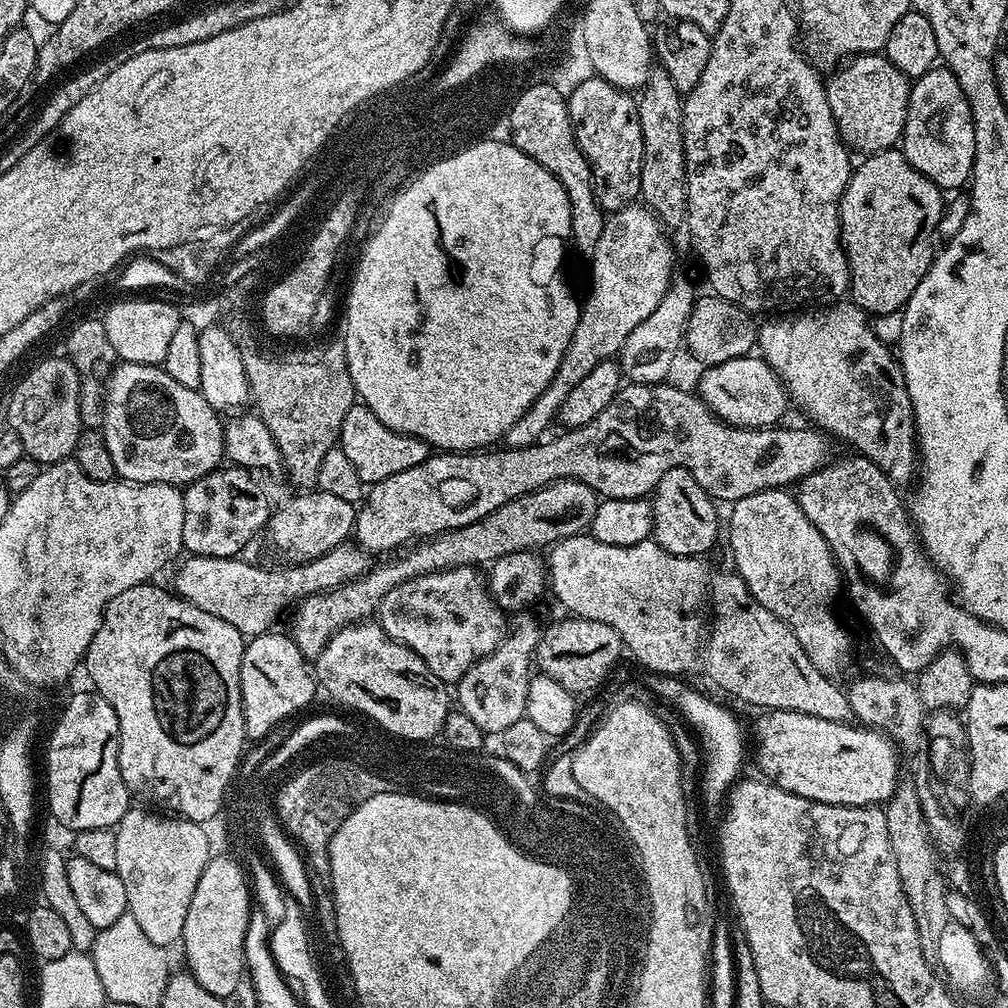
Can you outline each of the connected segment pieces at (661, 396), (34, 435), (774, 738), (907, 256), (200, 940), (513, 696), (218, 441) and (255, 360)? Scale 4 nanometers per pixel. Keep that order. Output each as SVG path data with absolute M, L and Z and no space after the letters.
M628 382L616 393L616 396L610 402L610 406L606 406L606 410L602 410L602 414L598 414L598 418L594 418L594 422L586 422L586 426L582 426L581 428L561 431L561 436L556 436L553 440L545 439L543 442L537 442L525 448L509 448L504 446L501 447L501 452L492 452L496 450L473 450L471 452L441 451L439 454L429 454L426 462L421 462L420 465L414 466L414 470L402 470L402 474L393 474L390 478L383 480L381 484L371 485L367 489L366 495L356 512L354 540L355 543L359 544L369 554L375 554L375 552L388 552L384 554L392 554L397 550L403 549L405 546L411 545L417 538L439 536L441 532L449 532L451 528L470 526L482 518L486 518L486 514L490 514L494 510L506 506L506 502L516 500L520 496L526 495L527 492L538 490L555 480L580 480L583 484L593 488L596 491L597 497L607 498L609 500L638 500L647 497L649 494L655 492L658 482L662 478L662 474L666 474L666 470L670 470L671 468L685 468L686 470L690 470L690 474L694 474L694 478L700 483L702 490L706 490L708 495L717 502L723 502L723 500L735 502L746 498L747 495L758 494L768 489L787 489L790 486L788 484L793 483L792 485L795 485L797 481L809 476L811 472L816 472L819 468L824 467L825 464L832 463L834 459L834 453L832 453L834 440L828 433L820 431L815 426L807 426L808 428L784 427L736 428L732 424L726 423L725 420L717 418L704 405L704 401L700 399L695 391L687 392L684 388L675 388L672 382L661 382L658 384L634 384Z
M52 356L34 365L13 390L12 401L8 404L7 427L18 434L25 457L41 466L69 459L75 453L76 443L85 427L84 416L80 413L82 378L71 359L61 356Z
M768 710L761 716L764 717L756 724L756 764L765 772L761 773L771 778L782 790L814 802L849 804L859 808L883 805L894 796L902 776L902 760L896 744L883 732L852 722L830 722L826 718L786 710Z
M899 147L887 148L885 152L873 152L865 155L861 160L864 161L862 161L861 164L859 161L859 163L855 165L852 177L848 179L844 197L840 199L841 236L844 243L845 254L849 260L851 303L857 304L863 312L869 313L873 317L878 317L885 316L891 312L901 311L904 305L907 304L909 298L914 294L914 290L918 290L918 282L922 282L926 270L931 266L934 259L934 247L932 248L932 243L938 240L939 222L943 216L944 207L946 205L946 196L939 186L934 182L930 182L930 178L926 178L918 170L914 170L914 166L910 166L910 162Z
M228 854L213 855L206 870L202 870L202 878L198 878L194 898L190 898L182 937L184 956L188 959L187 971L192 973L202 990L229 998L239 990L240 983L245 983L244 943L251 912L254 912L254 900L244 895L244 880L240 880L236 864L228 862Z
M516 614L510 620L510 627L507 629L506 635L500 644L495 648L489 656L483 656L482 659L470 666L470 670L466 670L466 674L461 677L455 685L456 696L454 692L454 700L458 703L459 711L465 712L470 718L474 718L474 722L485 734L501 734L508 726L512 726L514 722L525 719L527 686L530 679L530 673L534 668L534 650L540 641L540 633L542 624L539 624L532 616L522 616L526 614Z
M117 363L106 377L108 385L104 388L104 425L102 431L106 438L106 447L110 450L110 458L114 458L116 475L121 480L126 480L130 484L174 484L177 486L187 486L202 478L206 474L216 471L221 467L224 455L224 430L225 425L221 422L221 413L206 402L206 398L195 388L181 386L179 382L174 382L170 374L166 374L163 367L154 364L125 364Z
M308 348L297 356L284 356L279 360L276 356L263 356L260 352L242 351L242 366L246 370L248 390L251 399L256 400L254 412L273 435L278 450L281 451L283 471L300 486L315 485L318 469L322 467L322 458L326 458L331 448L337 447L340 439L342 418L346 418L346 410L357 403L356 387L350 378L350 370L346 362L344 348Z

